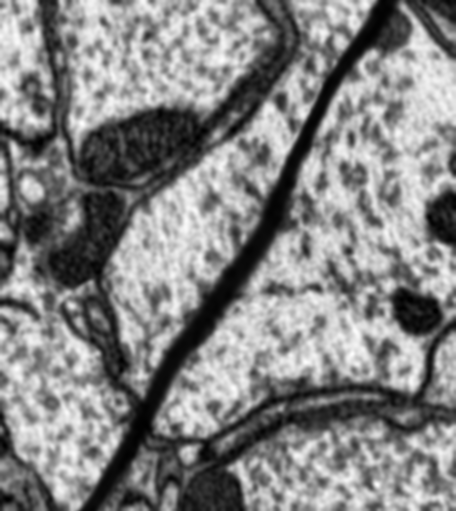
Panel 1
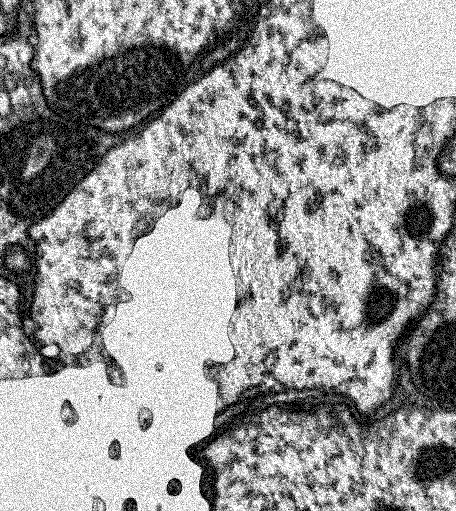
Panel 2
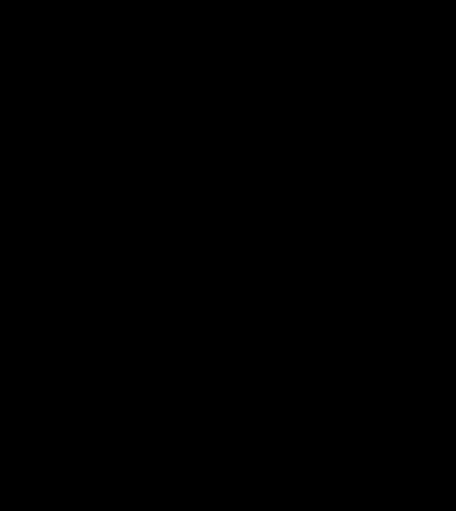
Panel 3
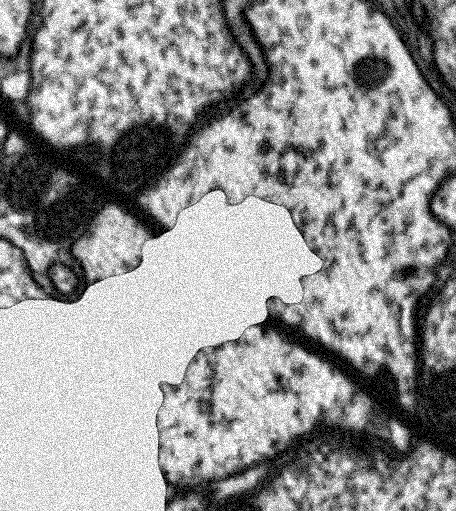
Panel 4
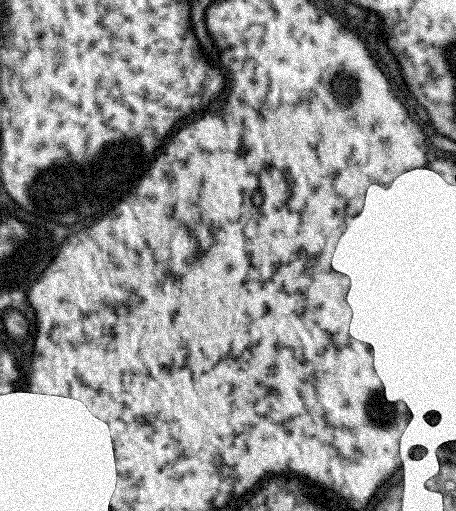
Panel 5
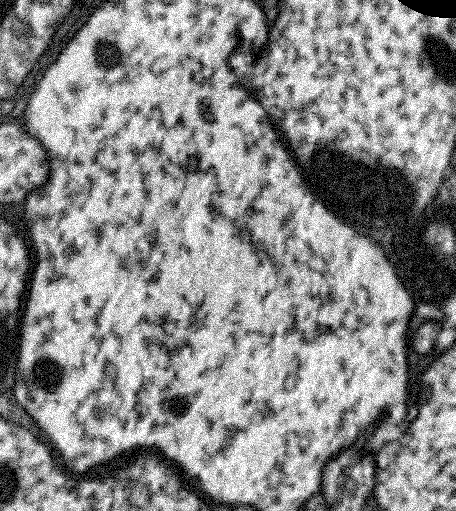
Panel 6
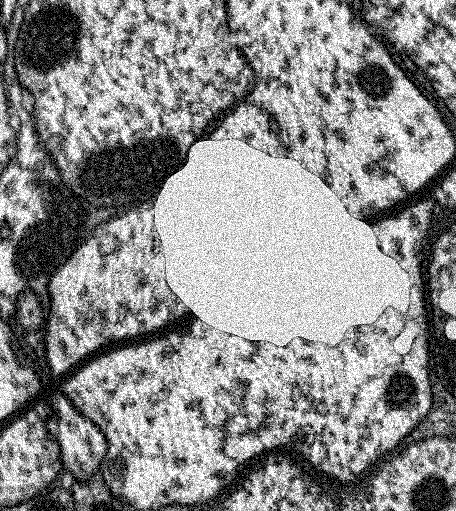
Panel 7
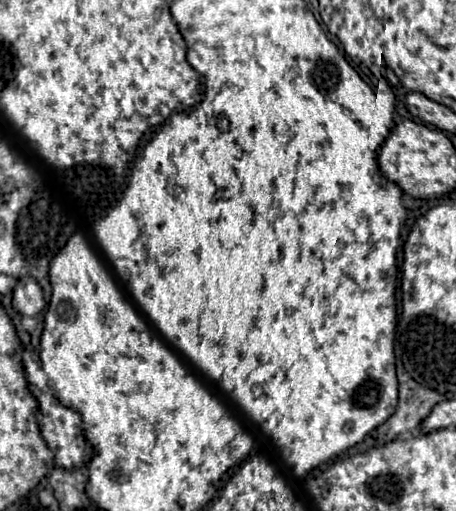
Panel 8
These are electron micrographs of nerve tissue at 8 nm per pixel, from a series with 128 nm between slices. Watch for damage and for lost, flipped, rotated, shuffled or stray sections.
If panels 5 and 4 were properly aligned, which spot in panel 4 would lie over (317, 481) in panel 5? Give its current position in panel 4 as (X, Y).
(352, 438)

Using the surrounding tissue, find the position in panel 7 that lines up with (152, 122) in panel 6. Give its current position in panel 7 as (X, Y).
(334, 144)

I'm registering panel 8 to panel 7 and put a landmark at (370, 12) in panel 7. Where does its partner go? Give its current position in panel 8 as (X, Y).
(326, 10)

